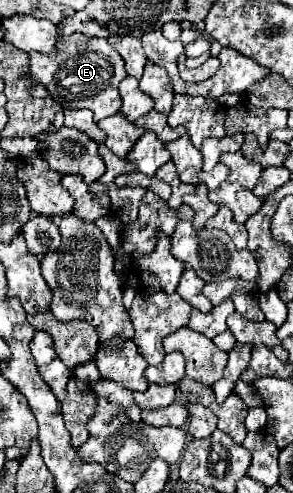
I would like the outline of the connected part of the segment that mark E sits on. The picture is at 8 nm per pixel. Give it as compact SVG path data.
M83 34L61 36L51 54L29 54L31 76L47 86L49 94L63 108L87 108L93 112L95 122L113 116L121 110L119 82L127 76L123 58L105 38L87 38Z

